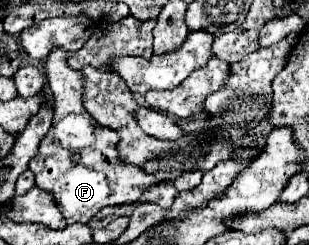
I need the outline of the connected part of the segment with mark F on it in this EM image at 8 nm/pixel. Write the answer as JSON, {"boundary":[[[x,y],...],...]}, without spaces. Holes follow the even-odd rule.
{"boundary":[[[52,50],[50,58],[44,62],[48,88],[54,96],[54,126],[50,128],[50,134],[44,138],[44,142],[40,142],[40,150],[34,160],[30,160],[30,170],[36,176],[36,186],[54,194],[56,206],[68,224],[88,224],[90,218],[104,206],[136,202],[142,192],[158,180],[142,172],[138,166],[126,166],[118,160],[118,132],[108,126],[98,126],[98,122],[88,114],[82,102],[84,76],[80,70],[72,70],[68,66],[66,56],[66,50]],[[96,128],[100,128],[100,132],[94,132]],[[66,152],[82,154],[82,160],[72,162],[70,166]]]}

